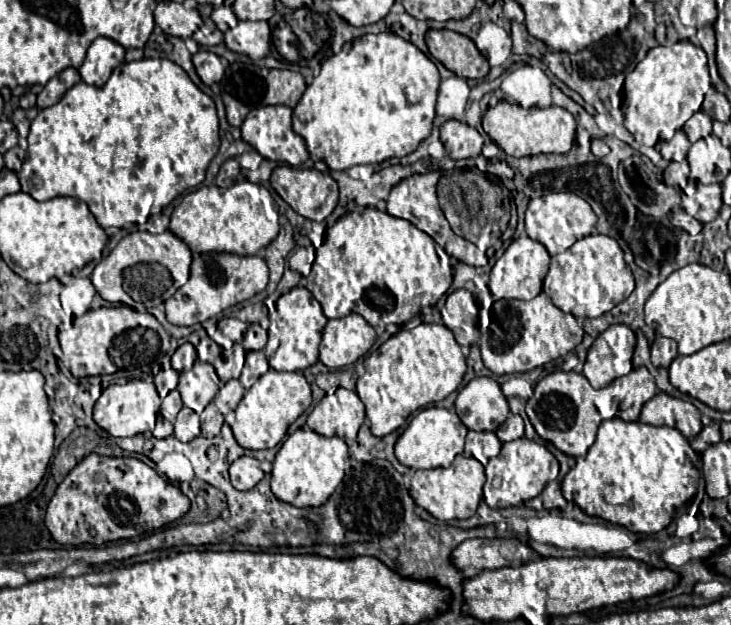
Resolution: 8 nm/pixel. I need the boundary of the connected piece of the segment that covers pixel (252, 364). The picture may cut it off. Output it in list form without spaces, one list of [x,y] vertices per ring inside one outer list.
[[[263,350],[249,352],[247,358],[245,358],[245,365],[243,366],[241,376],[239,376],[239,382],[243,384],[243,388],[251,388],[253,382],[257,378],[261,378],[267,370],[269,370],[269,364],[267,364],[267,358],[265,358]]]

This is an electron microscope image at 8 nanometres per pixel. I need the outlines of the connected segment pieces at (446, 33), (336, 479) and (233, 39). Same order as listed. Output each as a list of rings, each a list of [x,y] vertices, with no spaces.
[[[429,30],[425,42],[431,56],[457,76],[481,80],[489,74],[487,60],[467,36],[451,30]]]
[[[303,426],[297,432],[293,432],[277,452],[271,472],[271,490],[275,498],[293,504],[297,508],[321,506],[335,492],[347,468],[349,468],[349,452],[343,438],[339,436],[325,438]]]
[[[239,22],[225,32],[225,46],[251,60],[261,60],[269,54],[271,30],[267,22]]]

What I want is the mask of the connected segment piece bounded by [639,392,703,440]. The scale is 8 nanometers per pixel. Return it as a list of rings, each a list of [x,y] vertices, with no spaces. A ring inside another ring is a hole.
[[[665,392],[655,394],[643,406],[639,420],[645,422],[645,424],[653,424],[653,426],[679,428],[679,432],[683,432],[683,436],[687,436],[687,440],[697,436],[701,432],[701,428],[703,428],[701,414],[691,402],[673,398],[673,396],[665,394]]]

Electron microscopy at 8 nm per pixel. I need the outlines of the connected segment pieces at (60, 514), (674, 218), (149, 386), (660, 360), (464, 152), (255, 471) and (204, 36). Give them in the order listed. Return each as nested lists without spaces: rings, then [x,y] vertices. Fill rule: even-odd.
[[[89,454],[57,486],[45,512],[45,526],[59,544],[101,546],[159,530],[179,520],[187,510],[189,498],[141,460]]]
[[[682,209],[673,212],[671,216],[671,224],[675,228],[687,230],[687,232],[693,234],[693,236],[701,232],[701,224],[699,224],[695,218],[687,216],[687,213]]]
[[[131,380],[123,386],[109,386],[107,390],[103,390],[95,404],[93,418],[111,436],[135,436],[135,434],[155,428],[160,406],[161,398],[153,382]]]
[[[658,335],[655,342],[651,344],[651,362],[653,366],[661,366],[661,368],[669,368],[669,364],[675,360],[677,356],[677,342],[671,338]]]
[[[447,120],[445,124],[441,124],[441,142],[445,144],[449,158],[453,160],[475,158],[481,154],[483,136],[475,128],[459,120]]]
[[[247,456],[237,458],[231,464],[229,474],[231,474],[233,488],[237,488],[237,490],[251,490],[263,478],[263,472],[259,468],[259,460],[247,458]]]
[[[206,19],[204,24],[206,26],[202,26],[199,28],[194,34],[193,39],[200,46],[215,46],[222,42],[223,33],[216,27],[215,23],[210,19]],[[215,25],[215,26],[213,26]]]

